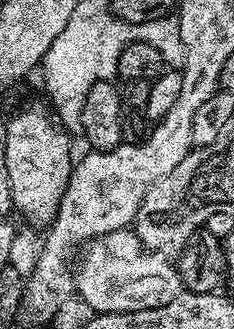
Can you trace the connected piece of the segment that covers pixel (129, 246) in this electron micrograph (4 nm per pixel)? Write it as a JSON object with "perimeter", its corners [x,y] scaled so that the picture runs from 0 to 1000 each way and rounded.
{"perimeter":[[[547,696],[453,708],[397,729],[355,754],[338,787],[342,815],[333,805],[316,824],[321,894],[346,897],[363,927],[397,933],[389,942],[410,951],[449,945],[538,951],[543,945],[658,939],[675,927],[709,927],[726,915],[744,915],[744,903],[761,903],[778,881],[769,827],[752,821],[748,809],[705,778],[620,757],[598,742],[598,723]]]}

